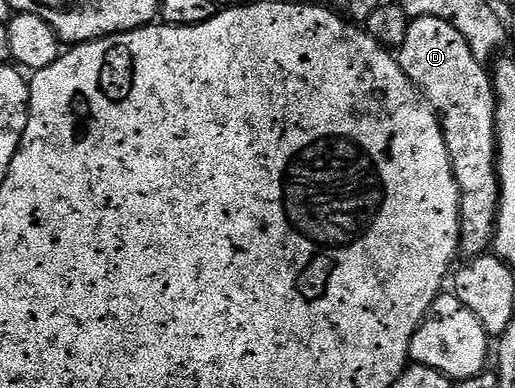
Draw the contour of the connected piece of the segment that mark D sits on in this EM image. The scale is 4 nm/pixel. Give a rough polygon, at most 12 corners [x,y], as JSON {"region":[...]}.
{"region":[[411,21],[396,57],[438,115],[467,259],[494,245],[498,107],[452,24]]}

